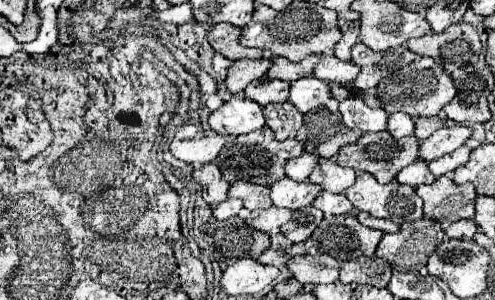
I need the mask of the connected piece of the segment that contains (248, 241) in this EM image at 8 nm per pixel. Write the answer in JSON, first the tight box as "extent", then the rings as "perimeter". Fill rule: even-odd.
{"extent":[207,217,269,267],"perimeter":[[[231,217],[223,223],[211,219],[207,231],[213,237],[213,255],[221,267],[227,267],[241,257],[257,259],[269,247],[269,237],[265,233],[245,227],[237,217]]]}

